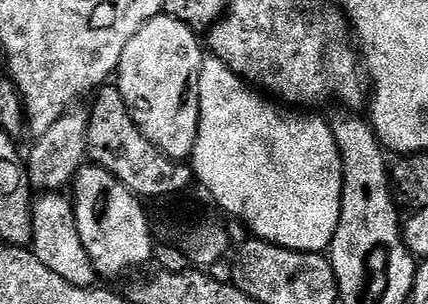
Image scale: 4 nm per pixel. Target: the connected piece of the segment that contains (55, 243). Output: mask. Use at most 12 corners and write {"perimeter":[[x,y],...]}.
{"perimeter":[[71,198],[32,205],[32,252],[62,281],[95,287]]}

